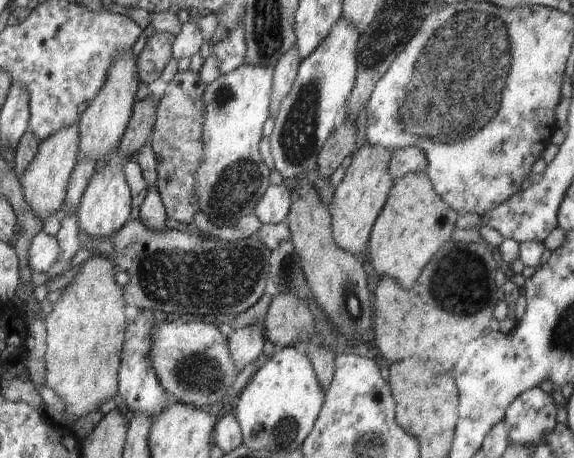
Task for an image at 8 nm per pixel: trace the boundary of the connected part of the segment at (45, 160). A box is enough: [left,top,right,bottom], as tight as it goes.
[20,124,79,222]

